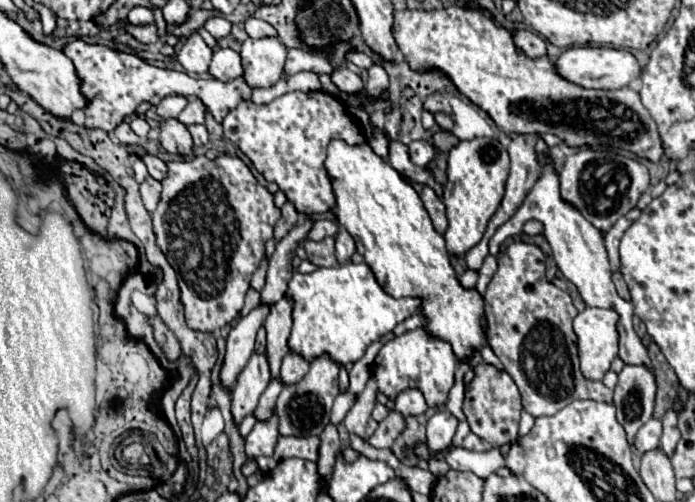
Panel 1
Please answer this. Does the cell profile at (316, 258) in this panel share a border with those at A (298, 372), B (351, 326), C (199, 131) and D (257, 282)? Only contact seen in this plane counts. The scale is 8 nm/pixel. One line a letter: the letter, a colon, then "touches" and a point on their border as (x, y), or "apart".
A: apart
B: touches (328, 266)
C: apart
D: apart

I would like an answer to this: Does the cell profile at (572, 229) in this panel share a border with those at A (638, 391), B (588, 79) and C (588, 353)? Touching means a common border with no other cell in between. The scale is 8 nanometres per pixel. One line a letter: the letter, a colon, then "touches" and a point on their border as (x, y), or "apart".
A: touches (641, 365)
B: apart
C: touches (616, 323)

